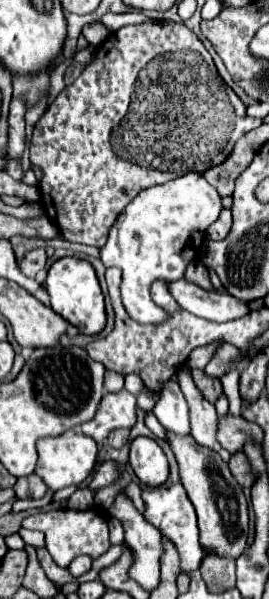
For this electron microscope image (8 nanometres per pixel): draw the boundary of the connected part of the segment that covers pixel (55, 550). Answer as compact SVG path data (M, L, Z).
M50 509L50 511L40 511L28 519L22 521L24 529L40 529L45 535L45 546L48 553L56 565L68 567L74 557L78 555L88 555L92 559L98 559L110 549L108 541L108 521L106 515L100 509Z

